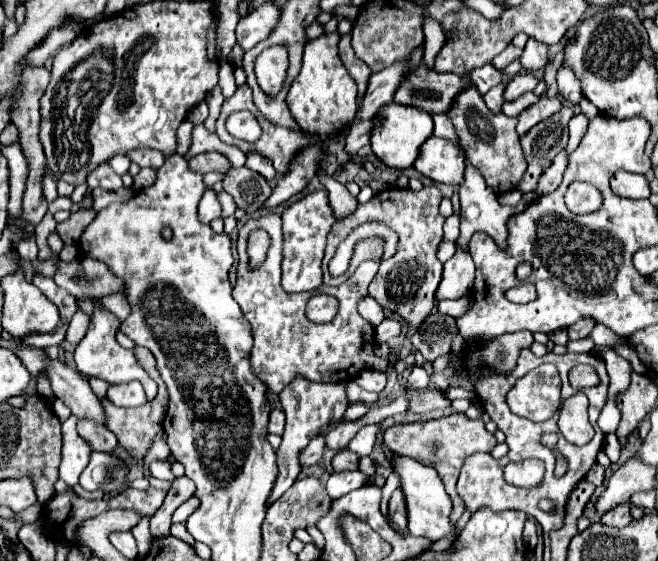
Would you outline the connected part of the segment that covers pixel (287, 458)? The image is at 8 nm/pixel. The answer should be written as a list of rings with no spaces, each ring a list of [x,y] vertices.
[[[295,376],[293,384],[289,384],[281,394],[279,394],[279,402],[287,414],[287,426],[285,426],[285,434],[283,434],[283,442],[277,450],[277,480],[273,486],[273,492],[269,496],[269,504],[273,504],[299,476],[301,466],[299,466],[299,452],[309,444],[311,438],[315,438],[317,434],[329,432],[329,428],[335,428],[341,420],[343,420],[343,412],[349,406],[347,394],[345,394],[345,384],[336,383],[317,383],[313,384],[311,380],[305,380],[303,376]]]

